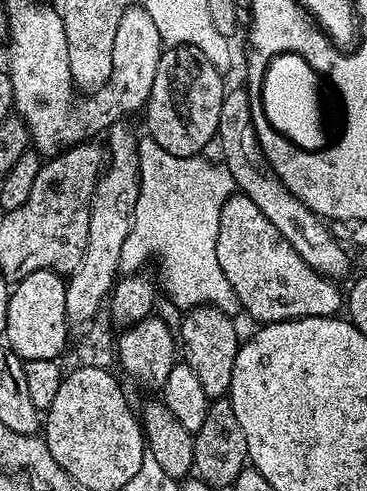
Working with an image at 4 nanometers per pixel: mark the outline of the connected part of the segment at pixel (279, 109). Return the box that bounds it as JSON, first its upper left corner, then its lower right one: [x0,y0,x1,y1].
[261,52,328,151]

